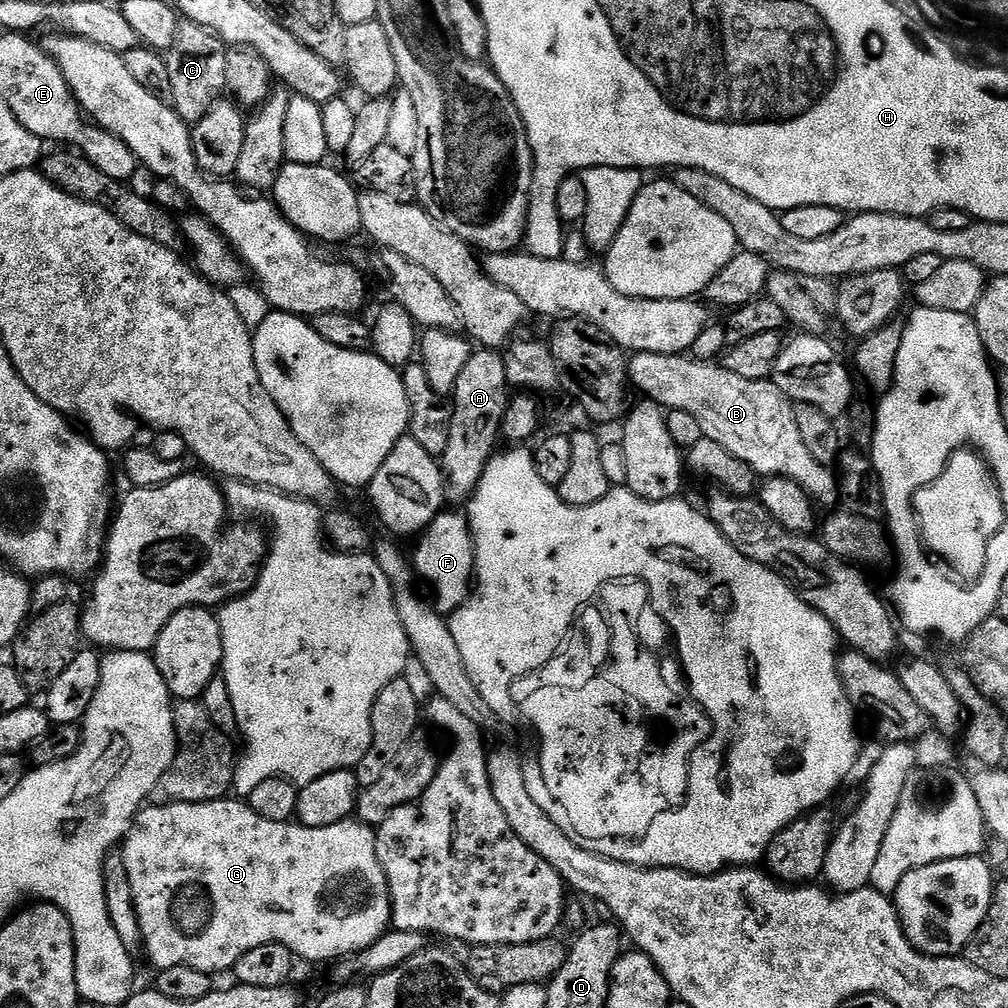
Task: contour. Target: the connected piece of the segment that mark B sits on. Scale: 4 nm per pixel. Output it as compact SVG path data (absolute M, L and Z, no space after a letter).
M638 352L628 361L628 378L633 389L636 388L647 399L659 404L665 410L686 410L686 414L694 414L698 418L698 426L702 426L705 440L718 442L718 446L726 446L734 458L742 458L746 466L753 468L761 477L785 476L790 478L811 496L817 505L836 504L838 500L838 476L831 467L820 465L814 460L801 435L793 414L793 401L787 399L771 379L751 380L741 378L739 374L730 374L723 366L707 360L693 360L691 355L681 354L667 356L657 352Z

